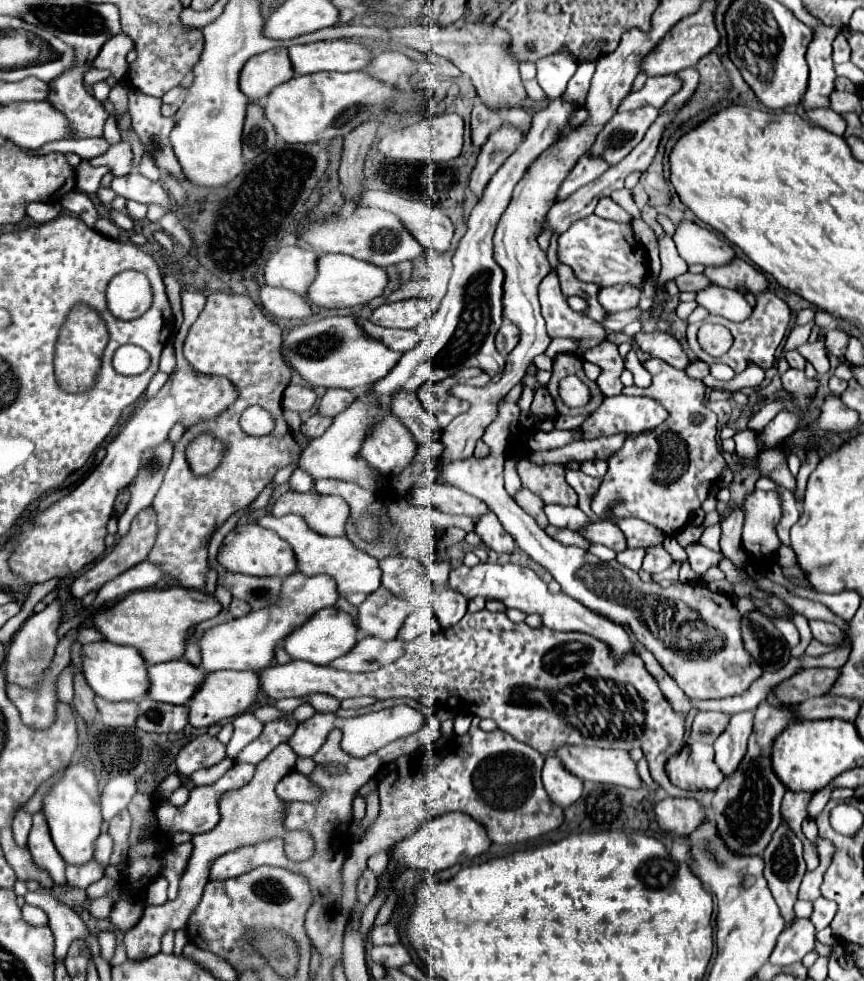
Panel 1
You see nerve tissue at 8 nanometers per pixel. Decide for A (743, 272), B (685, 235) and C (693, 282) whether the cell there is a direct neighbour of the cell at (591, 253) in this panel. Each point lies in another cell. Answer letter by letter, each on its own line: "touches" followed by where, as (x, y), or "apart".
A: apart
B: apart
C: apart

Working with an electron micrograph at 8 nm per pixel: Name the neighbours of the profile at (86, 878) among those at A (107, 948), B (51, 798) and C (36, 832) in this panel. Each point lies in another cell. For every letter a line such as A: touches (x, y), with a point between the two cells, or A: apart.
A: apart
B: touches (80, 864)
C: touches (64, 874)

